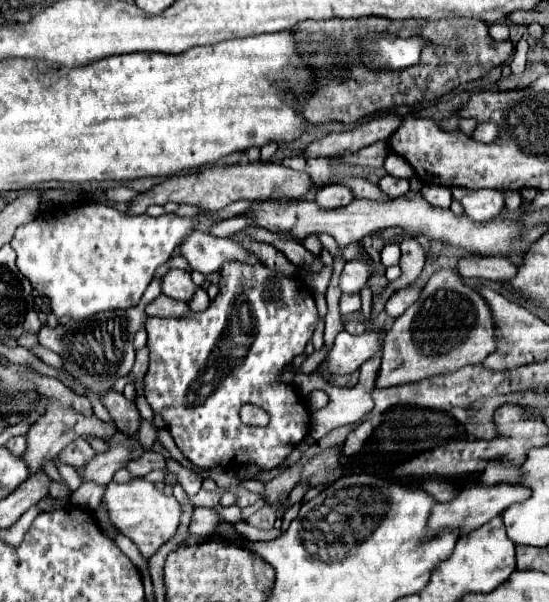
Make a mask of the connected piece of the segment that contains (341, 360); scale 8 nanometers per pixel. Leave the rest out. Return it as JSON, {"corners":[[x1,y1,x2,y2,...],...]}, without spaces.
{"corners":[[341,331,335,338,335,345,329,353,327,369,331,375,335,373,353,373,357,371,367,359,375,357,375,353,381,349,381,343,377,339,377,333,366,331,362,335,351,335,347,331]]}

